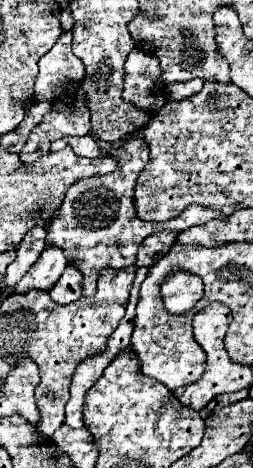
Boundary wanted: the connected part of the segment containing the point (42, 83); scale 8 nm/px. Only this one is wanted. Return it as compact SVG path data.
M62 33L56 45L38 61L38 75L34 81L34 99L50 101L54 99L54 85L70 85L84 79L84 65L72 53L72 35Z

